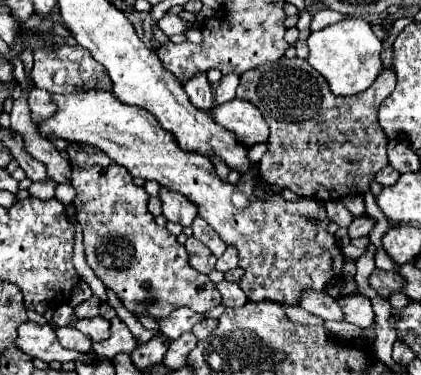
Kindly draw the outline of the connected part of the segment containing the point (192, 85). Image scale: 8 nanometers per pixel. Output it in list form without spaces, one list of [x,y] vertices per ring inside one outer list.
[[[198,74],[198,76],[190,78],[190,80],[184,84],[184,90],[186,90],[190,102],[192,102],[196,108],[202,108],[202,110],[212,110],[212,108],[214,108],[214,102],[212,102],[212,86],[208,84],[206,76]]]

